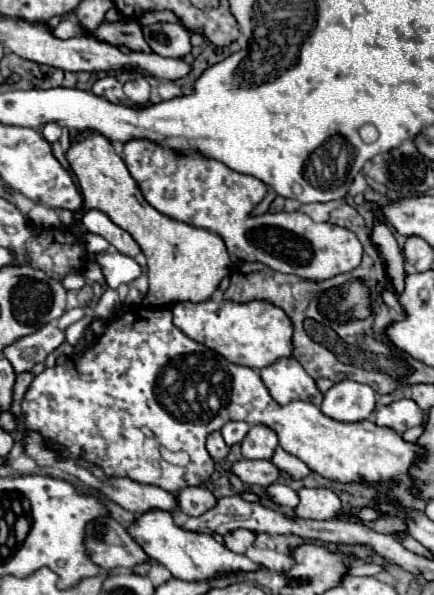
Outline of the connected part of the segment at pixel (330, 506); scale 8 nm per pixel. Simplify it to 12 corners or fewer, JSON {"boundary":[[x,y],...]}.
{"boundary":[[297,489],[297,519],[333,519],[341,509],[331,489]]}

